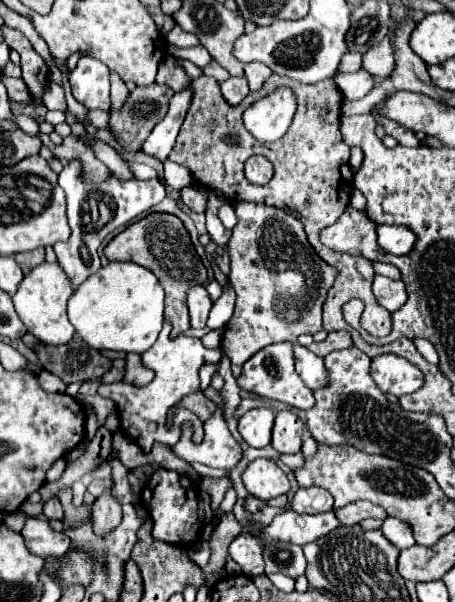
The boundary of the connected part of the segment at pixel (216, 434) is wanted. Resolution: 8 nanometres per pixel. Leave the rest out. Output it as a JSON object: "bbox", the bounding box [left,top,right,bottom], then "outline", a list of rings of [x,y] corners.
{"bbox":[176,387,242,471],"outline":[[[208,387],[204,395],[216,403],[216,411],[212,417],[204,423],[204,441],[192,443],[188,439],[182,439],[176,447],[178,457],[186,459],[188,463],[202,463],[208,467],[220,467],[226,471],[232,471],[238,461],[242,459],[242,447],[228,431],[228,425],[224,421],[224,397],[214,387]]]}

